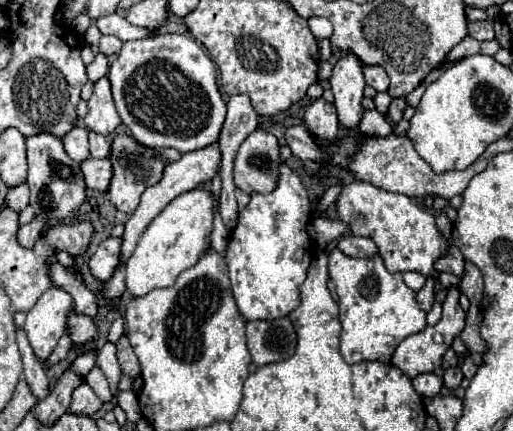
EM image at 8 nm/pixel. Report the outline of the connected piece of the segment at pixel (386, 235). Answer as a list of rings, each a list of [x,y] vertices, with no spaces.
[[[351,182],[345,184],[339,194],[337,214],[351,226],[355,236],[367,236],[377,244],[379,256],[389,272],[413,270],[431,278],[439,276],[439,272],[433,270],[433,262],[449,250],[449,240],[437,230],[435,216],[423,206],[417,206],[409,196],[381,190],[369,182]]]

